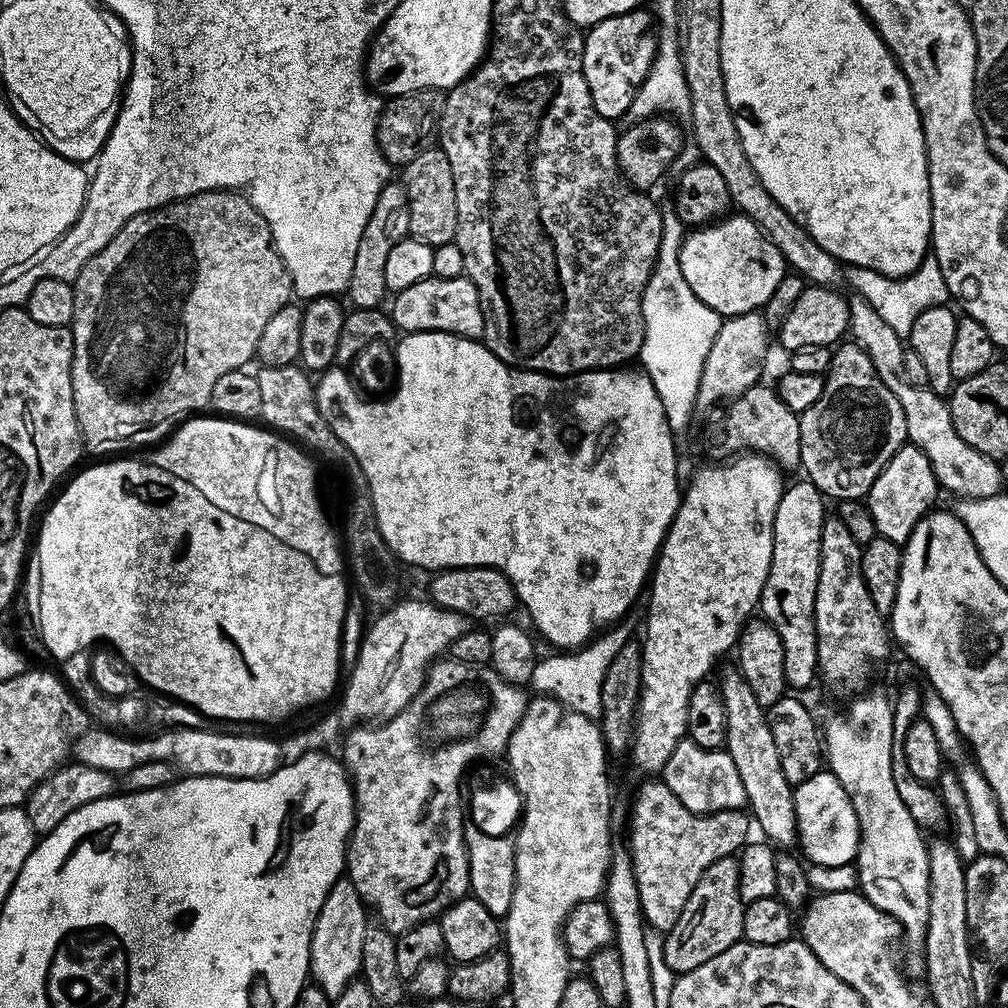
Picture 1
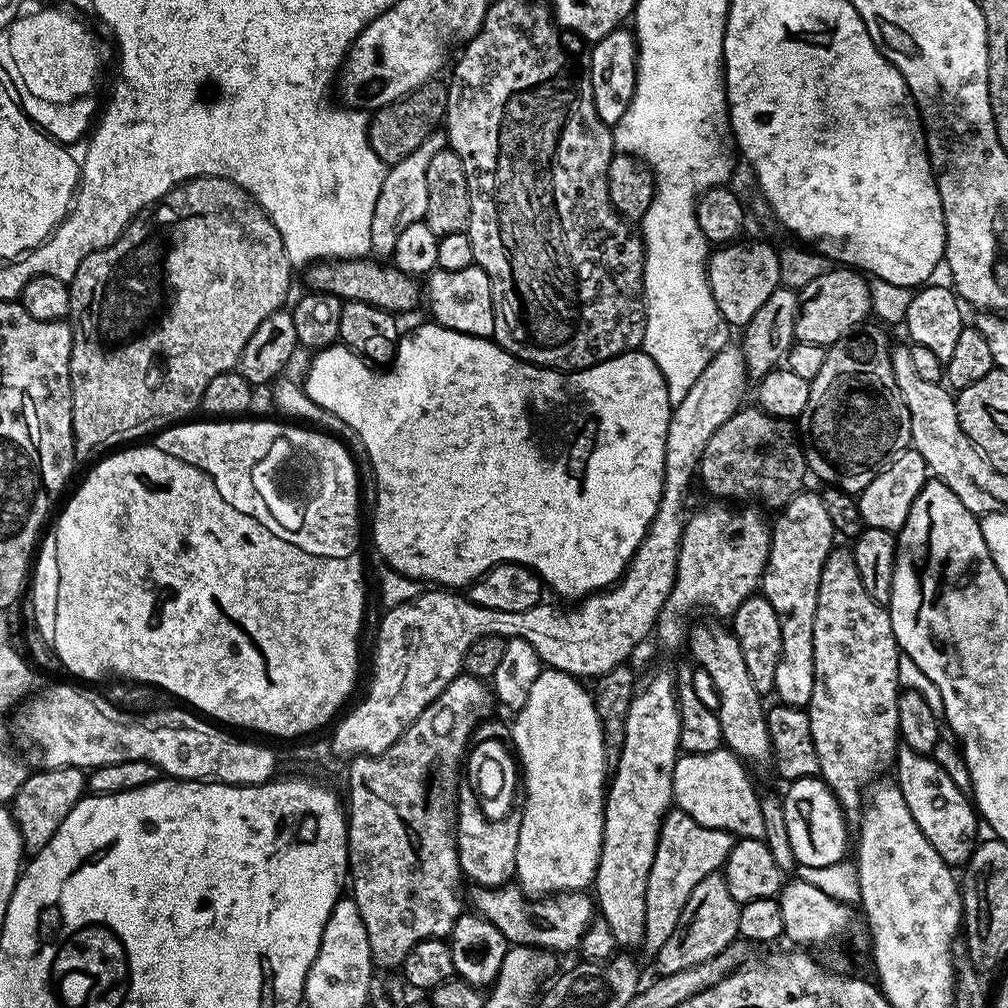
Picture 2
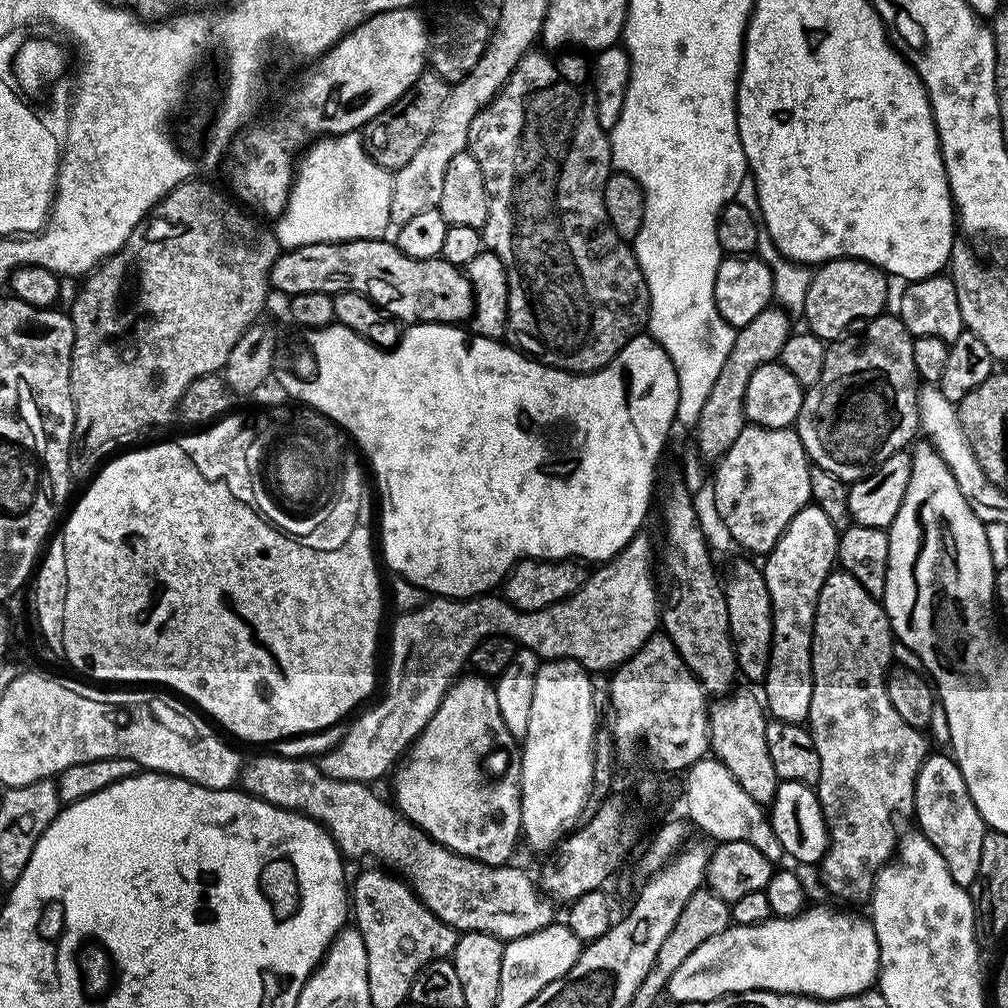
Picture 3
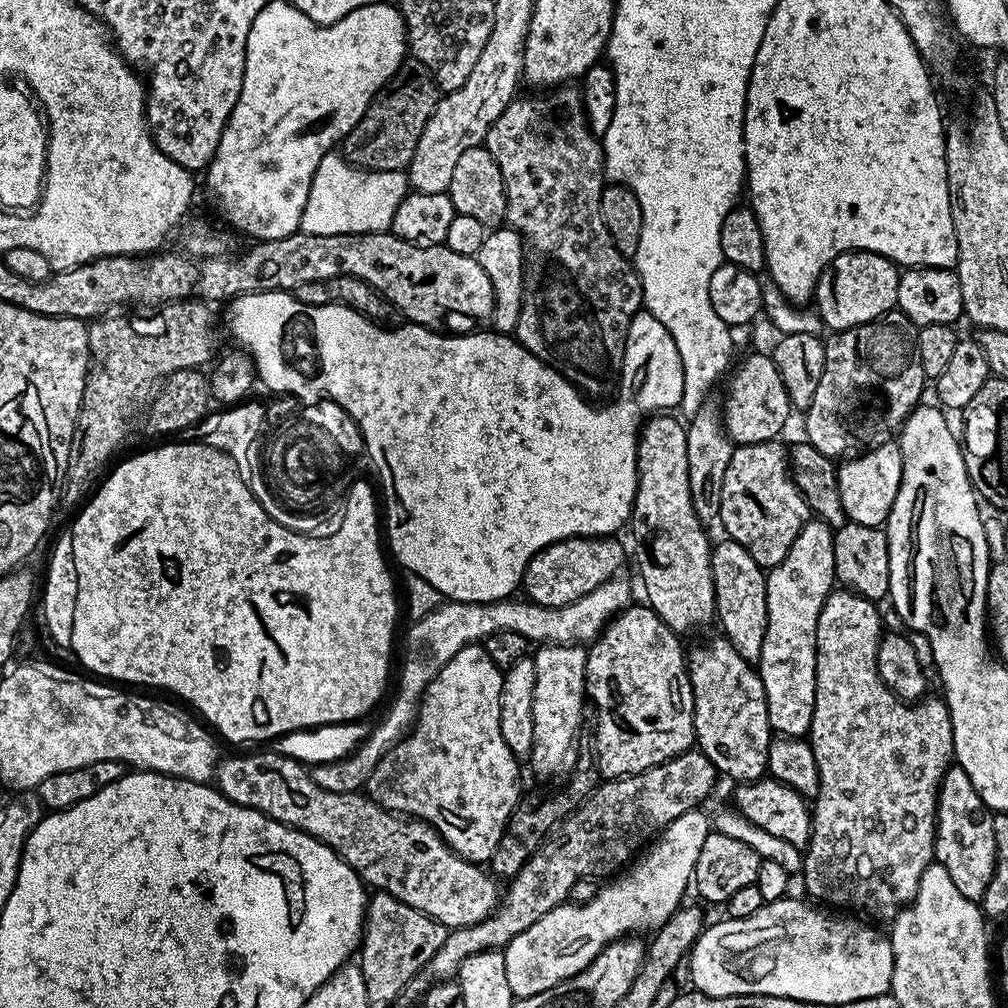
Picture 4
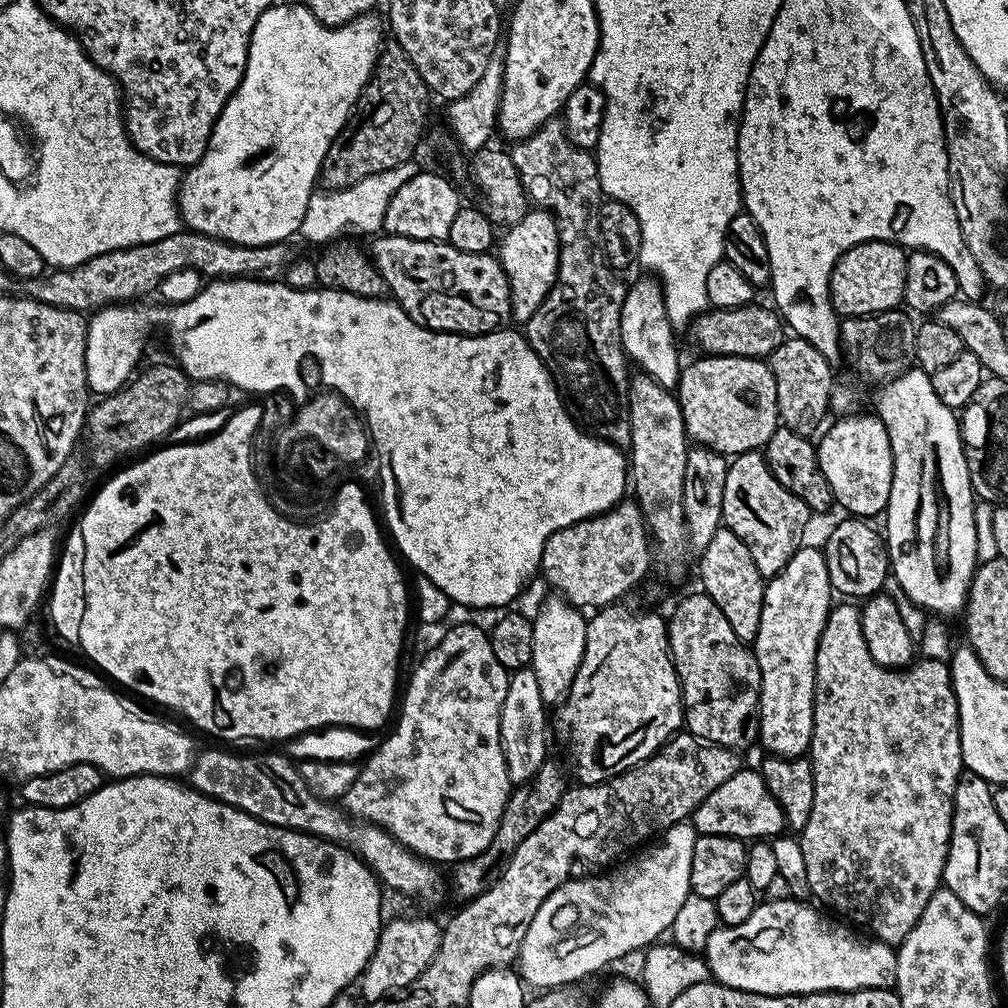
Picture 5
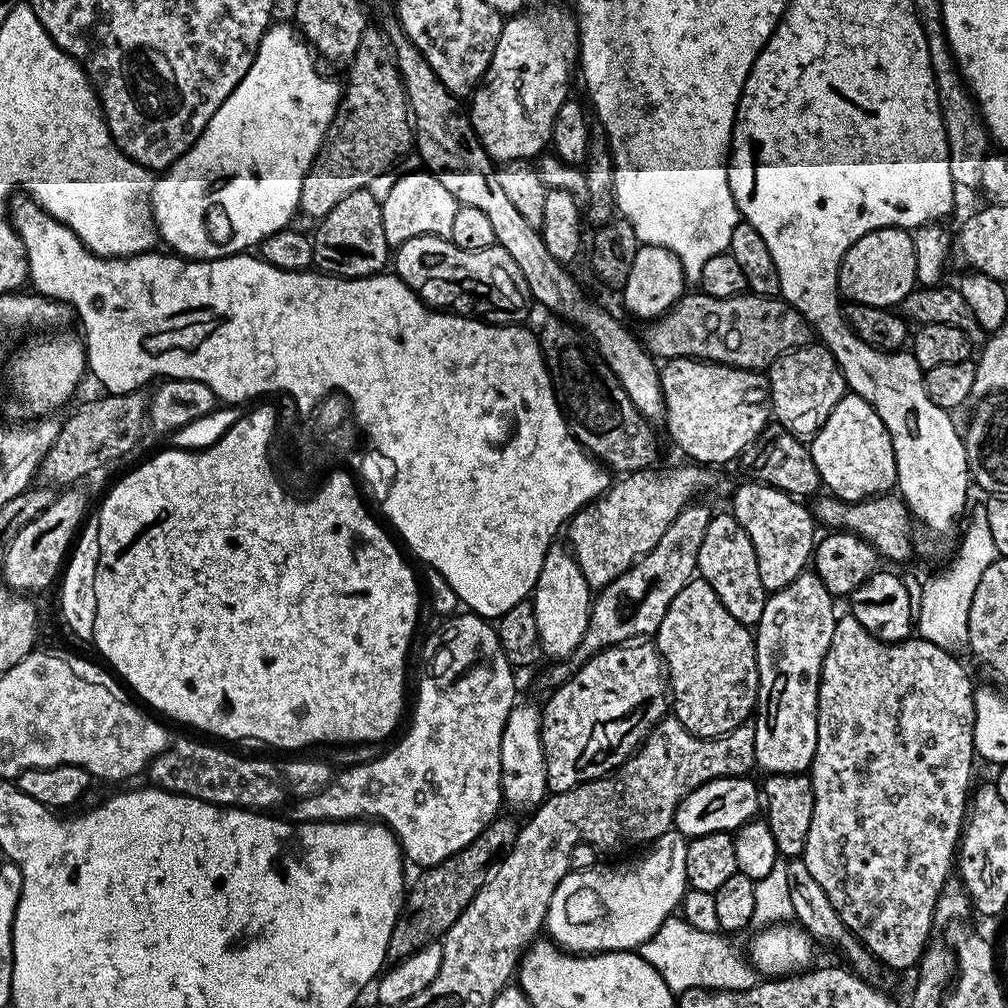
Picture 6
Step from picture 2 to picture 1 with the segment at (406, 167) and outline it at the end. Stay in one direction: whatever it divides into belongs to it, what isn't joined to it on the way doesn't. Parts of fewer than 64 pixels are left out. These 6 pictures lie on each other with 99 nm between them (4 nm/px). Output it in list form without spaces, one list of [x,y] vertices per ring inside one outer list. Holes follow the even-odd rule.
[[[389,182],[378,194],[378,202],[374,202],[374,210],[370,214],[370,222],[366,222],[366,230],[362,230],[362,239],[358,241],[358,254],[354,254],[354,270],[350,274],[350,282],[346,296],[352,299],[351,307],[380,308],[385,296],[389,295],[386,286],[386,254],[398,246],[408,235],[410,226],[410,206],[408,196],[404,193],[404,185],[400,182]]]

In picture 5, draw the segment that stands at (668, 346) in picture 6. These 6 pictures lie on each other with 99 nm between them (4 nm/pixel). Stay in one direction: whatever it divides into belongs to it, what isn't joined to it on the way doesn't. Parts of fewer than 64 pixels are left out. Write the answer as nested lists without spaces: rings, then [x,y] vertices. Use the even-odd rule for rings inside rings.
[[[753,302],[737,308],[712,308],[702,312],[690,325],[692,340],[701,348],[701,353],[710,356],[745,356],[755,360],[767,358],[786,339],[784,321],[769,308]]]

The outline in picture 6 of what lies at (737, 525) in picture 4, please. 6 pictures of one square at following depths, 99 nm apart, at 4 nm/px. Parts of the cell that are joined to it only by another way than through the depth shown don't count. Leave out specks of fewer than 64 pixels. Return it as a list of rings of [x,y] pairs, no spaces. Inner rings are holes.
[[[747,482],[740,484],[736,488],[736,493],[732,496],[732,508],[730,515],[736,519],[738,526],[750,534],[750,542],[754,546],[754,554],[758,558],[758,574],[762,578],[762,586],[765,593],[771,594],[790,586],[794,578],[798,578],[809,567],[814,556],[814,549],[818,543],[816,536],[817,521],[810,511],[807,503],[801,502],[795,496],[787,496],[782,490],[771,488],[759,482]]]

